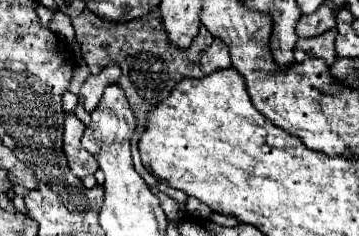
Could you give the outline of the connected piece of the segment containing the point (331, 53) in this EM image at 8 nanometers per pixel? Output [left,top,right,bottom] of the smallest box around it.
[295,28,337,64]

